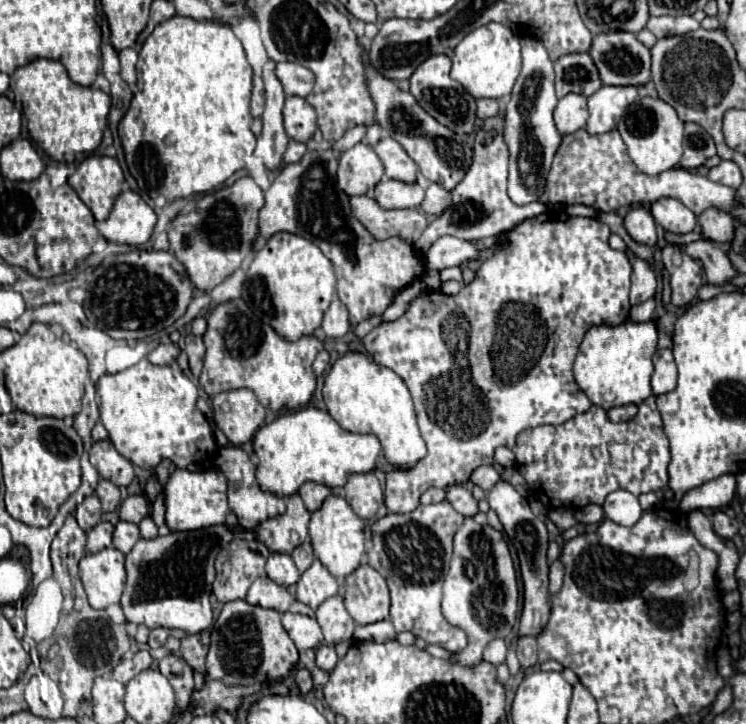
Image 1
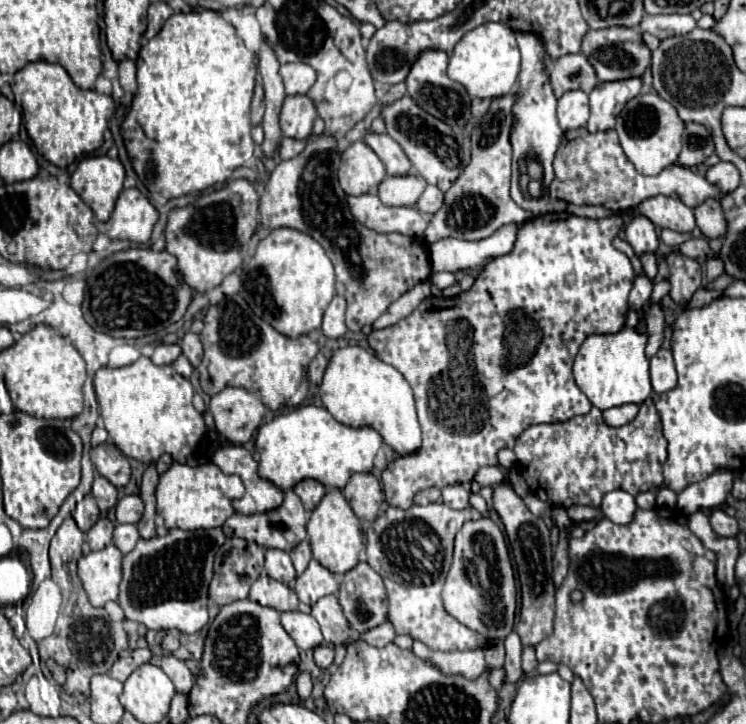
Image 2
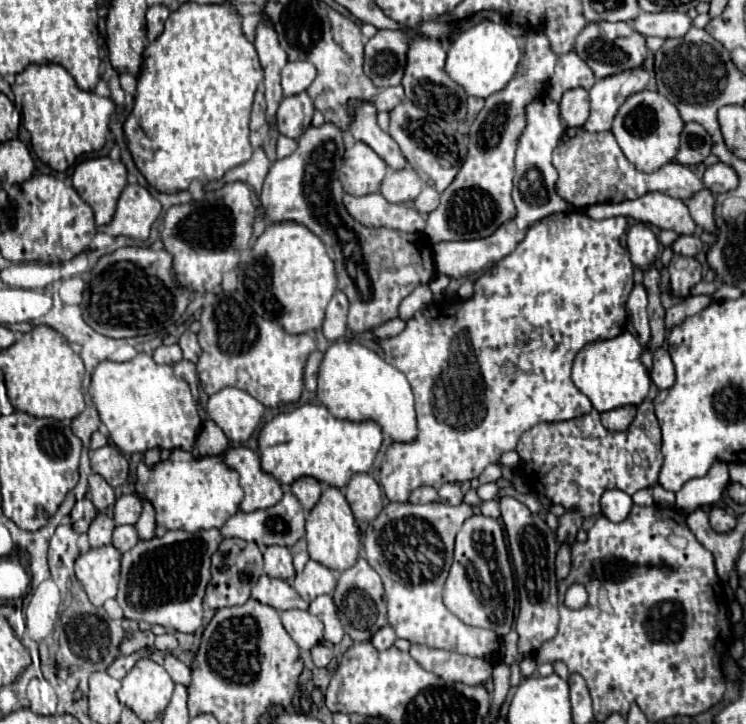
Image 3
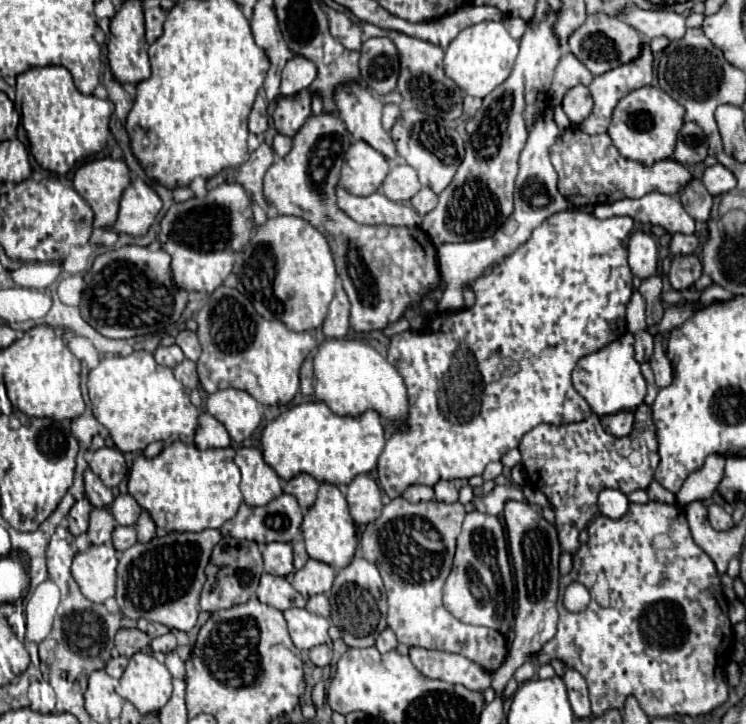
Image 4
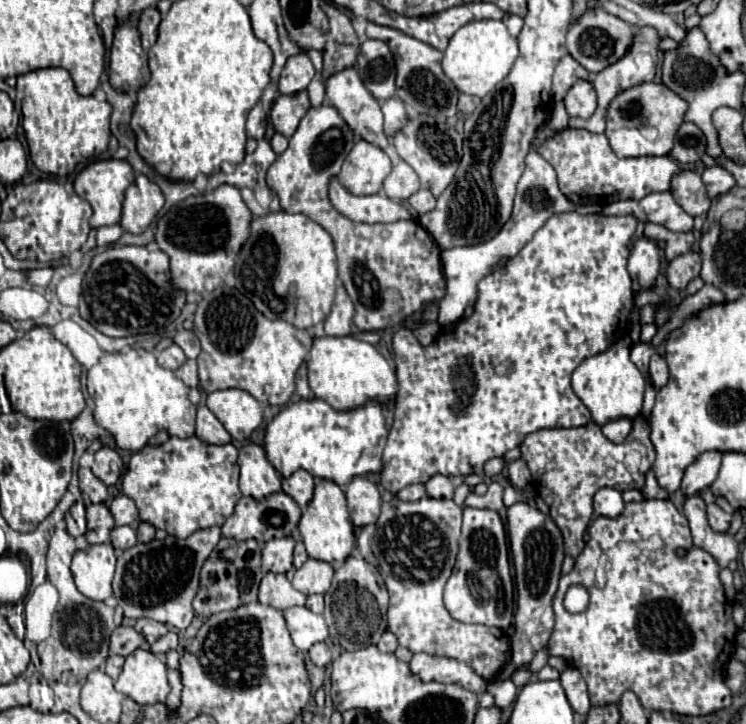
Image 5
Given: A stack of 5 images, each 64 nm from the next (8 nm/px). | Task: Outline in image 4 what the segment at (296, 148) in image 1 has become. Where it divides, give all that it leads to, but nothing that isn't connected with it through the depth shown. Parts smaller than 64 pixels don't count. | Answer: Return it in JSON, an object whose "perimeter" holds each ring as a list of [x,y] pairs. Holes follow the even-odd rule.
{"perimeter":[[[276,134],[274,136],[274,144],[272,144],[272,148],[274,148],[274,152],[276,152],[276,156],[286,156],[288,152],[290,152],[290,148],[292,148],[292,138],[288,138],[288,136],[282,136],[282,134]]]}

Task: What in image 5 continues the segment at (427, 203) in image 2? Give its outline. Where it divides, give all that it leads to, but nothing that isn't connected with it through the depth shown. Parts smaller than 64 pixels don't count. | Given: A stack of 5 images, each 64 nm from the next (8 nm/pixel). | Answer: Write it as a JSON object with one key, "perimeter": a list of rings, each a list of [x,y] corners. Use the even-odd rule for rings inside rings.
{"perimeter":[[[418,190],[414,196],[408,198],[408,204],[422,216],[422,214],[426,214],[426,212],[430,212],[434,208],[436,198],[432,196],[430,190]]]}

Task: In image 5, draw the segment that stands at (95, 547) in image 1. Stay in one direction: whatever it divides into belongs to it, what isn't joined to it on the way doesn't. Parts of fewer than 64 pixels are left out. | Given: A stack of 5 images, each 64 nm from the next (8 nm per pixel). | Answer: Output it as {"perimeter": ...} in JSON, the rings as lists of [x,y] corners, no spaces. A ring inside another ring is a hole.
{"perimeter":[[[90,504],[86,508],[86,520],[88,520],[86,540],[90,544],[100,544],[100,542],[110,540],[110,532],[114,528],[114,518],[112,518],[110,510],[106,508],[106,504]]]}

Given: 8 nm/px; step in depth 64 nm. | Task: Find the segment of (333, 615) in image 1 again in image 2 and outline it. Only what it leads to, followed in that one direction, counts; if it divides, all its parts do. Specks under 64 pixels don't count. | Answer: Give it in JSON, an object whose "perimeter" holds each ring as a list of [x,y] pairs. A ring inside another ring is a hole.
{"perimeter":[[[334,594],[330,596],[324,596],[320,598],[314,606],[312,606],[312,616],[318,620],[320,628],[322,628],[322,634],[324,634],[324,640],[328,644],[344,644],[352,632],[350,632],[350,626],[342,614],[342,608],[338,604],[338,598]]]}

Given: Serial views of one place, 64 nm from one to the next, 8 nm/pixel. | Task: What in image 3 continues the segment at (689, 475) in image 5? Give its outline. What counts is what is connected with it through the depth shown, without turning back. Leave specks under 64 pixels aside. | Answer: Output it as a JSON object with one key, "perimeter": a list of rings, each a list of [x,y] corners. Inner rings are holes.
{"perimeter":[[[726,462],[714,464],[706,476],[688,480],[680,492],[676,492],[676,508],[692,512],[702,506],[712,506],[722,498],[722,492],[730,484]]]}

